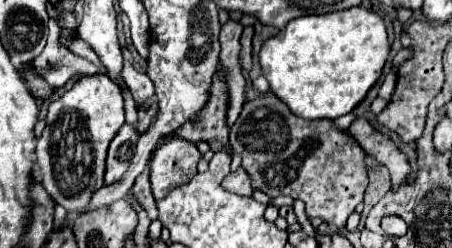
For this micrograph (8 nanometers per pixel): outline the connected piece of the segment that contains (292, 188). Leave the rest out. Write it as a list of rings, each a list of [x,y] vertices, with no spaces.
[[[270,91],[244,103],[242,113],[230,127],[230,145],[236,153],[242,155],[242,165],[250,173],[254,189],[262,189],[270,197],[290,195],[294,199],[302,199],[306,203],[308,217],[320,217],[324,223],[332,223],[338,229],[344,229],[350,213],[354,213],[356,205],[362,203],[368,175],[364,167],[364,151],[360,145],[352,141],[346,131],[338,131],[330,119],[308,121],[296,117],[282,101],[276,101]]]

